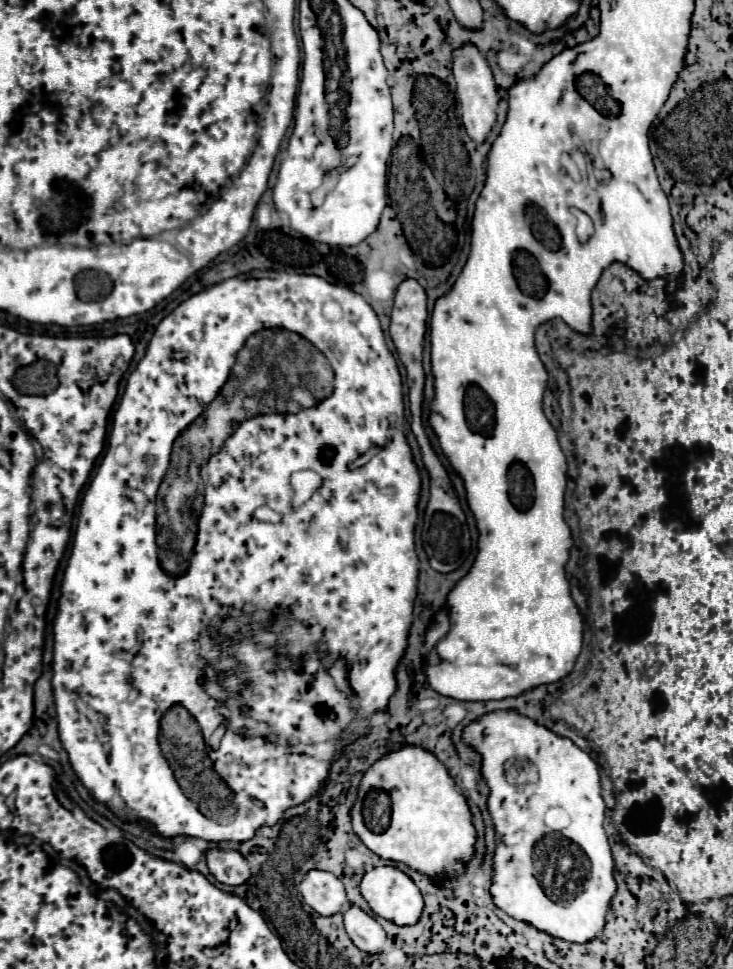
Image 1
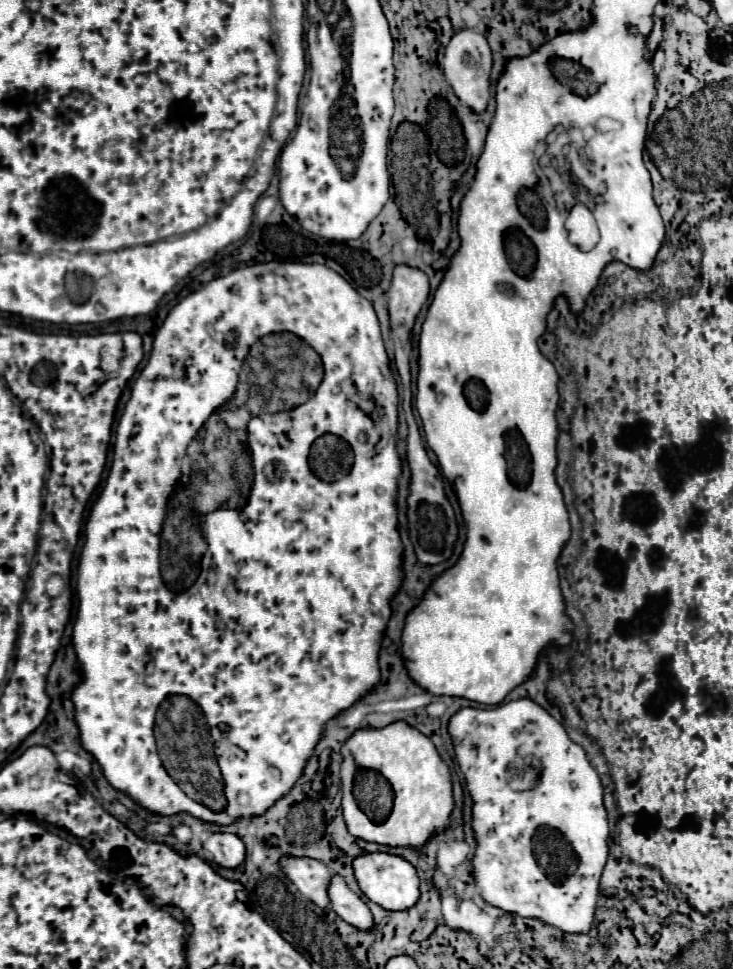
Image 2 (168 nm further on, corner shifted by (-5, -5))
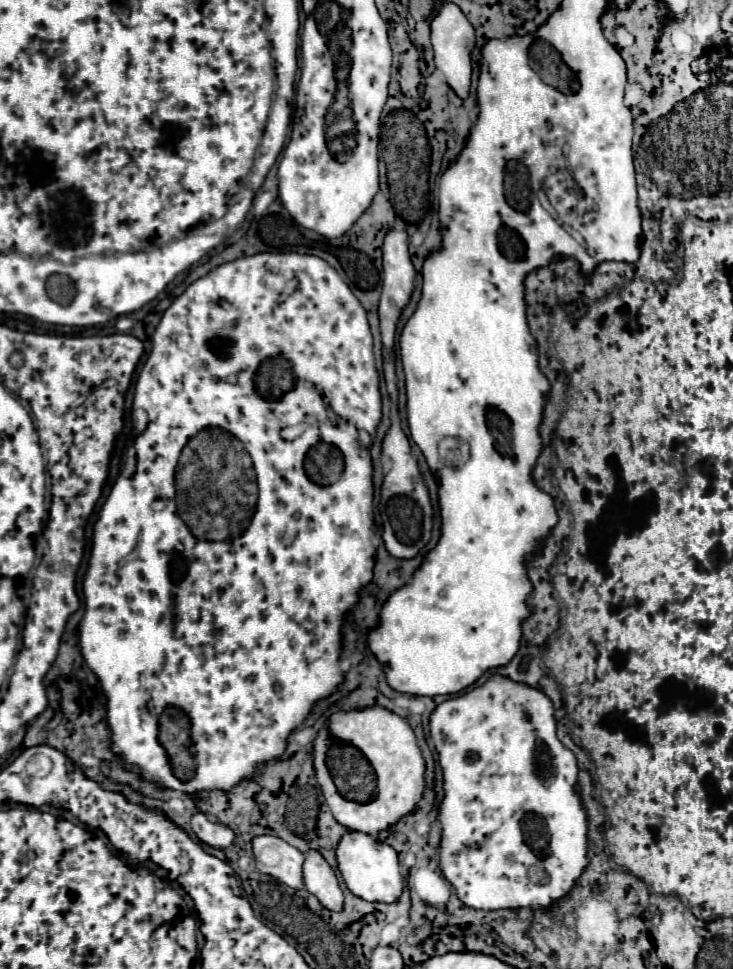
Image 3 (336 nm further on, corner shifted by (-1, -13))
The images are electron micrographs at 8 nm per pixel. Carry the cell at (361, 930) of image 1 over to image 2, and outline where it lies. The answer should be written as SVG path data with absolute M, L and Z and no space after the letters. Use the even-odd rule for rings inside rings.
M333 876L329 898L331 898L331 910L335 910L347 924L363 932L373 930L375 922L373 922L371 910L365 906L365 902L355 892L347 888L343 878Z

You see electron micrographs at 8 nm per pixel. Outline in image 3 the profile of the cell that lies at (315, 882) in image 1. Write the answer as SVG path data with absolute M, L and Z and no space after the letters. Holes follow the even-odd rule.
M263 834L253 838L253 856L261 872L271 874L289 888L303 886L303 854L279 836Z

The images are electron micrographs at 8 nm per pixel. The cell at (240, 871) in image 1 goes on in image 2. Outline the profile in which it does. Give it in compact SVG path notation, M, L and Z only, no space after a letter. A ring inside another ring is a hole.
M211 834L203 848L213 854L215 864L221 868L235 870L245 862L245 846L233 834Z

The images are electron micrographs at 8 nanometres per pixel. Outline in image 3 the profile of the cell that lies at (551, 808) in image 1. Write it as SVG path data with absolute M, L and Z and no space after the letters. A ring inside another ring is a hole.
M493 674L485 684L465 692L463 696L441 702L429 716L429 732L435 744L439 766L443 772L443 802L437 814L437 822L441 826L441 842L437 848L437 862L445 876L445 880L455 888L457 898L479 910L499 910L499 908L549 908L561 896L565 896L575 880L587 866L587 814L581 806L579 794L575 790L577 784L577 760L569 748L561 744L555 734L555 718L553 718L553 702L539 688L531 688L529 684L515 682L509 676Z

